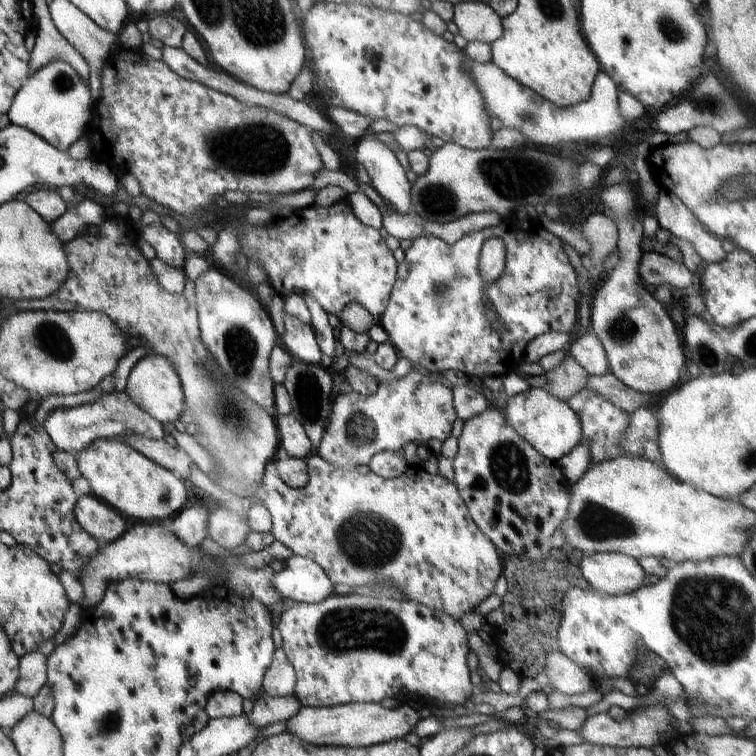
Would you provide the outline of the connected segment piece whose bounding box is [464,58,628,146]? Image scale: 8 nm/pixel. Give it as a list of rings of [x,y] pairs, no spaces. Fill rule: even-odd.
[[[464,58],[464,70],[472,76],[472,81],[478,86],[484,98],[484,108],[488,116],[492,119],[498,118],[502,122],[502,127],[520,130],[520,134],[524,134],[529,141],[529,146],[536,146],[536,144],[556,146],[556,144],[568,144],[568,142],[598,144],[600,138],[622,134],[628,124],[622,118],[624,114],[620,114],[618,107],[619,91],[610,76],[603,71],[596,76],[588,100],[575,106],[559,108],[556,104],[540,97],[534,90],[512,80],[492,62],[478,64],[474,60]]]

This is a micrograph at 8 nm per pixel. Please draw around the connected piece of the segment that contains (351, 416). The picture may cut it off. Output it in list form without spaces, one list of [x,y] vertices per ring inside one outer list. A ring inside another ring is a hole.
[[[420,369],[380,384],[374,396],[362,396],[355,391],[340,394],[333,398],[331,408],[322,442],[313,452],[332,466],[348,471],[368,465],[377,453],[402,452],[409,442],[427,444],[429,440],[438,439],[444,443],[457,420],[450,385]]]

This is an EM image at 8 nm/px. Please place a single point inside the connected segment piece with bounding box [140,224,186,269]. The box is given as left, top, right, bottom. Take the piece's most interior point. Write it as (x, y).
(166, 244)

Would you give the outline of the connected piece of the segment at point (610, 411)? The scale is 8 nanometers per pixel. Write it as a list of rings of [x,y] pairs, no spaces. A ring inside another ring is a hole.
[[[580,390],[578,394],[574,394],[568,401],[568,406],[578,414],[580,424],[582,424],[582,442],[590,448],[591,464],[598,464],[602,460],[612,460],[612,458],[621,458],[622,456],[631,457],[628,452],[624,452],[620,448],[620,440],[626,432],[628,426],[628,414],[624,413],[620,408],[616,408],[612,402],[604,400],[600,394],[592,392],[592,390]]]

